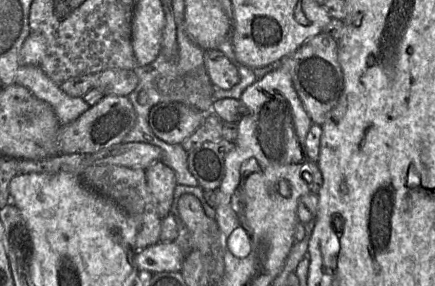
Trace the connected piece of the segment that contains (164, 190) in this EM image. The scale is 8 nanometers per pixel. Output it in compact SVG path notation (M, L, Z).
M157 161L146 169L146 181L156 210L163 219L170 214L177 185L174 171L162 161Z

